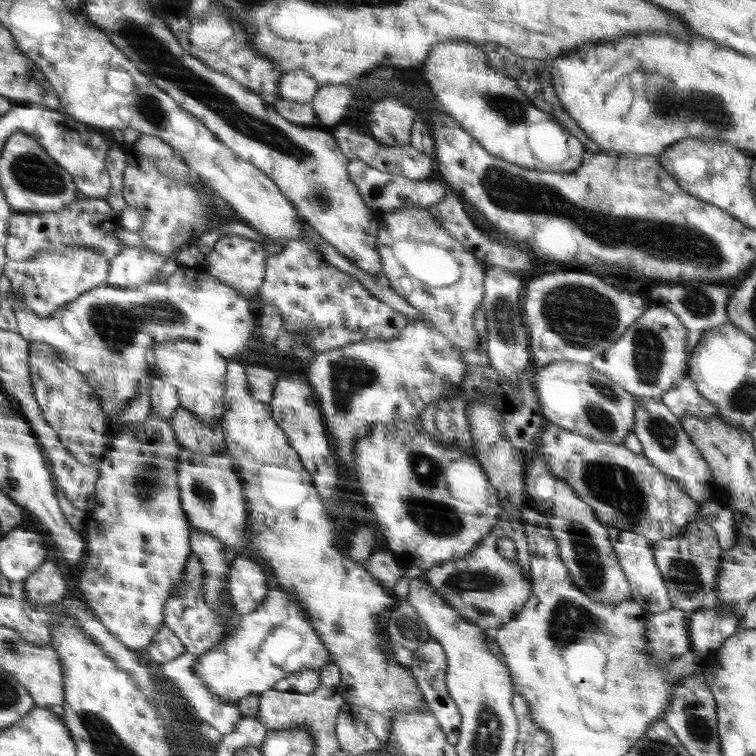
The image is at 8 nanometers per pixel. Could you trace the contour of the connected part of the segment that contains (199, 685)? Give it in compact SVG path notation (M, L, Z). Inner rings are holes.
M182 654L174 660L169 662L158 664L159 668L159 677L162 677L165 680L165 684L172 682L179 698L183 702L188 703L190 708L188 708L188 713L191 716L197 716L197 718L202 718L202 721L205 721L207 724L210 724L214 730L220 731L221 734L228 735L231 734L240 723L243 716L240 708L238 707L238 701L223 700L222 697L209 692L207 685L204 682L201 682L201 678L197 676L195 672L195 667L199 662L199 656L194 654Z

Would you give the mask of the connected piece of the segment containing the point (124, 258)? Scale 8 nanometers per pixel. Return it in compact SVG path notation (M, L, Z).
M126 248L120 255L109 260L107 284L114 287L138 287L150 282L168 258L178 260L177 254L179 250L168 257L162 257L148 250Z

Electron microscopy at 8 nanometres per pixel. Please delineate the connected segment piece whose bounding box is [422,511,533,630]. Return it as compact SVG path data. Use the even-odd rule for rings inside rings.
M502 511L502 520L494 525L482 542L476 545L470 553L459 559L441 562L423 573L423 578L434 587L434 591L450 602L454 609L460 611L468 621L472 621L482 629L499 629L502 625L512 621L532 596L533 584L530 578L530 553L528 546L522 544L526 540L526 533L522 530L524 521L520 514ZM502 538L510 538L518 548L518 558L510 560L498 553L496 542ZM522 546L526 546L526 558L522 560ZM516 562L524 562L522 566Z

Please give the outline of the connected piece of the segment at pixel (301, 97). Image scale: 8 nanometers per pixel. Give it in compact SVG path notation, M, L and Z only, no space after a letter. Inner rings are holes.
M302 68L286 71L281 82L278 82L280 97L286 101L294 101L300 104L312 103L318 89L314 75Z

